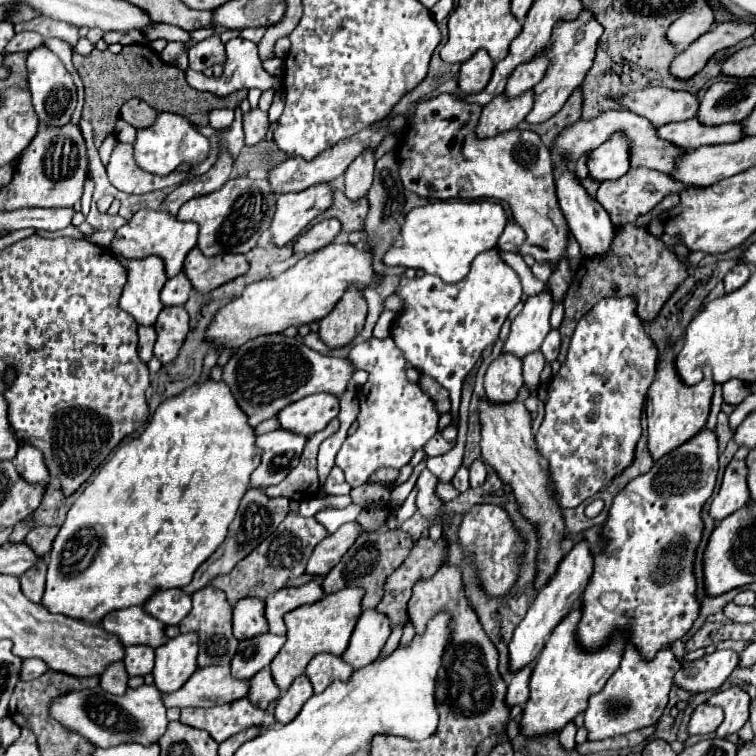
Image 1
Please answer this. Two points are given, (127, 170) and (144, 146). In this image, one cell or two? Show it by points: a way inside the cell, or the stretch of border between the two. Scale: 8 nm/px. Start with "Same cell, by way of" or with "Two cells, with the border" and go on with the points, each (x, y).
Two cells, with the border (132, 145), (133, 155), (136, 164), (139, 165), (141, 169), (144, 169), (147, 173), (152, 173), (153, 175), (167, 176), (175, 172)

